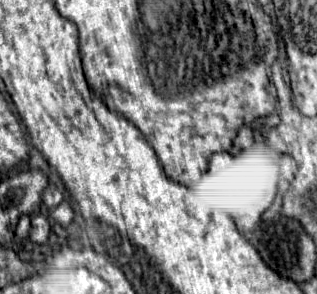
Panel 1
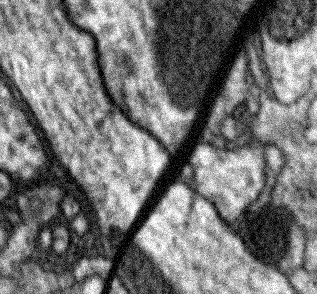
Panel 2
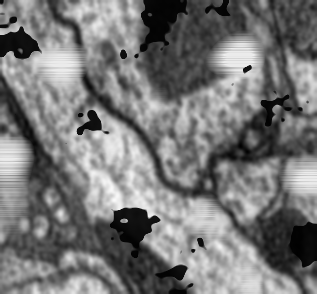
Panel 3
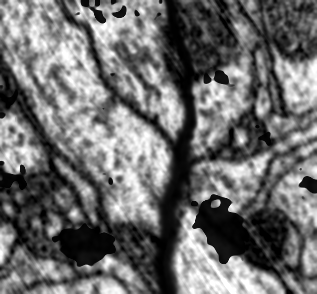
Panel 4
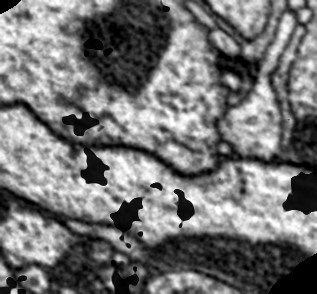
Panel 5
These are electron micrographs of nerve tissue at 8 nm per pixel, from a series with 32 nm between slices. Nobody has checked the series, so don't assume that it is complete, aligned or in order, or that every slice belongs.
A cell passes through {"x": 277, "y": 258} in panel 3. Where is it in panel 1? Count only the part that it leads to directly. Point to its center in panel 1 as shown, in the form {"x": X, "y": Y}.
{"x": 286, "y": 248}

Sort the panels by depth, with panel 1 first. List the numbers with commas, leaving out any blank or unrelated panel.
1, 2, 3, 4, 5

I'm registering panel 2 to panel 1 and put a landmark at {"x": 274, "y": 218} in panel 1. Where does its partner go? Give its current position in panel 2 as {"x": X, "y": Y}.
{"x": 261, "y": 211}

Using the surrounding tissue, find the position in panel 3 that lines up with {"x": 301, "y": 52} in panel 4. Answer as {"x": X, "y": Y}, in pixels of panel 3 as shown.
{"x": 311, "y": 52}

